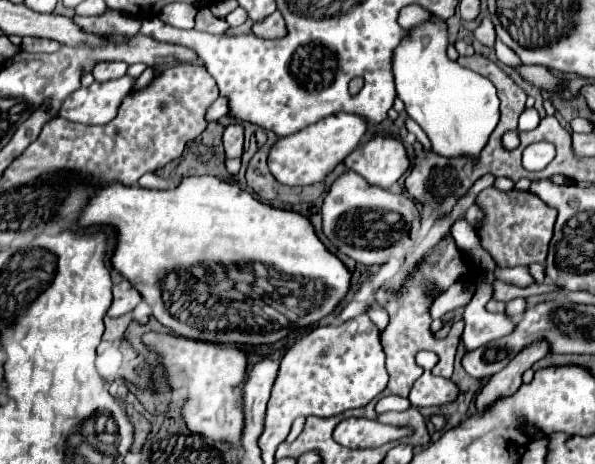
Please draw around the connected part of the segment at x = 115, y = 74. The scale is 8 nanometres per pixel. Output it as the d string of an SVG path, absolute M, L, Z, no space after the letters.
M99 62L93 68L93 76L95 76L97 82L115 80L115 78L121 78L125 74L127 74L127 64L125 62Z

